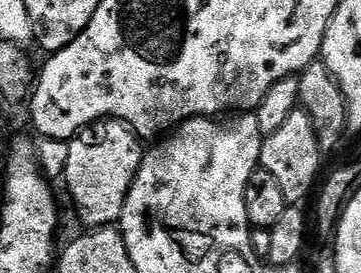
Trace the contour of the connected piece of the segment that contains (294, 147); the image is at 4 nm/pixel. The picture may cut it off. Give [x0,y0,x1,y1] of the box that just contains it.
[260,107,323,207]

